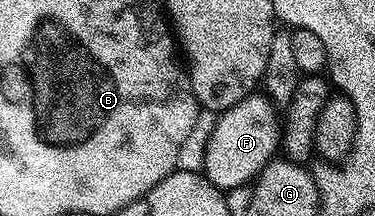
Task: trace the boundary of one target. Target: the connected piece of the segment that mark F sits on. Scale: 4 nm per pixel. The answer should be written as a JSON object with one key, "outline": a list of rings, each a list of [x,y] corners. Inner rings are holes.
{"outline":[[[252,92],[245,95],[237,104],[233,104],[233,108],[222,111],[216,117],[213,136],[209,136],[209,144],[205,148],[201,173],[218,190],[230,192],[238,186],[254,183],[280,150],[280,113],[265,93]]]}

